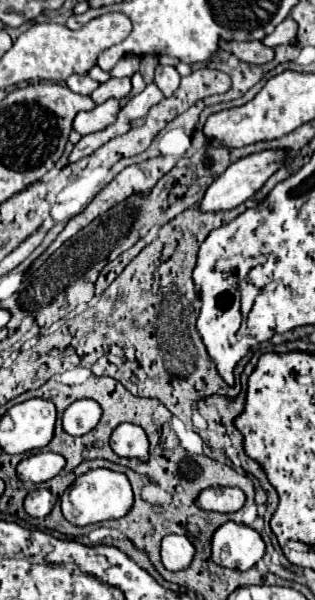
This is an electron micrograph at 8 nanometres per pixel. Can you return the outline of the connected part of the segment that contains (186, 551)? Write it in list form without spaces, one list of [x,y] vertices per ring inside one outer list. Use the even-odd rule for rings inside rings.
[[[170,534],[162,540],[162,564],[166,566],[166,570],[184,570],[192,564],[196,548],[192,546],[188,536],[178,536],[178,534]]]

